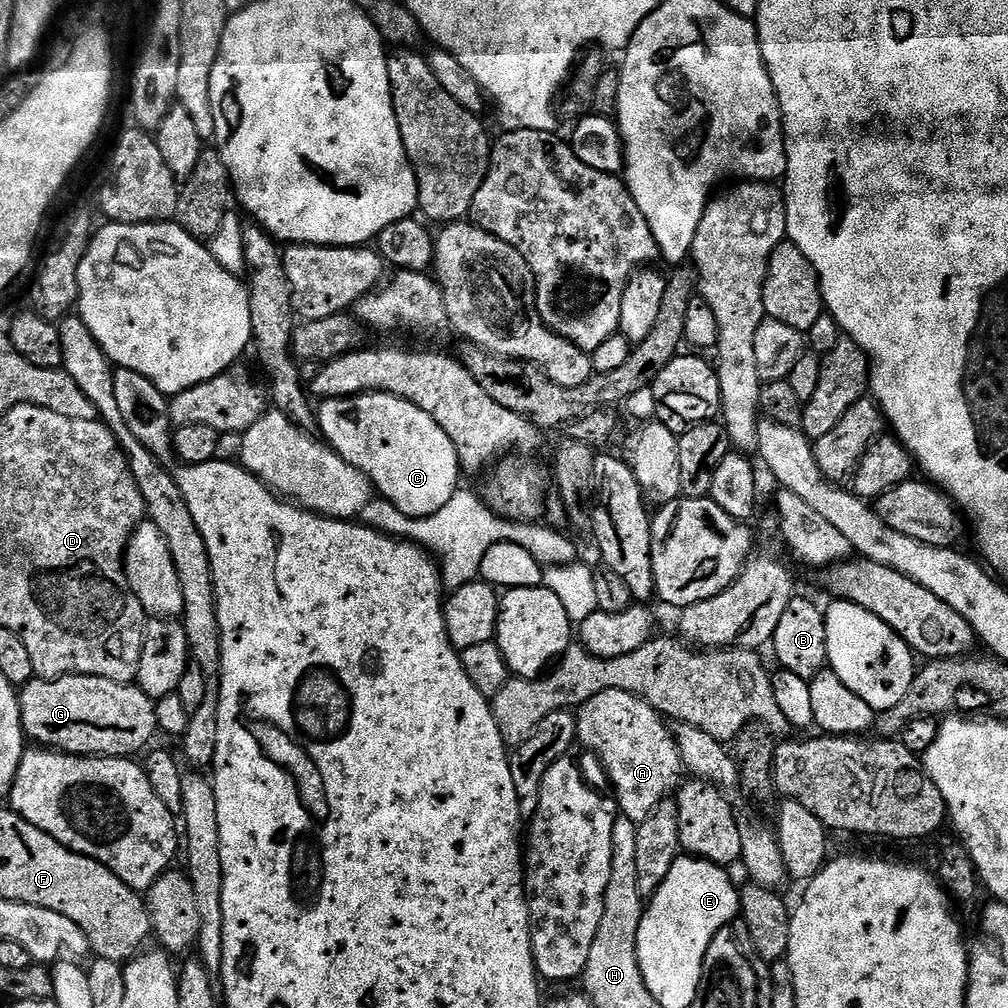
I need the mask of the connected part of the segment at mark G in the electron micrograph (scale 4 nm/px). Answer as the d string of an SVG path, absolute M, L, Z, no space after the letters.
M59 676L57 680L33 678L20 688L24 735L37 745L74 756L135 757L149 747L152 735L157 735L156 705L135 683L119 684L110 678L97 676Z

